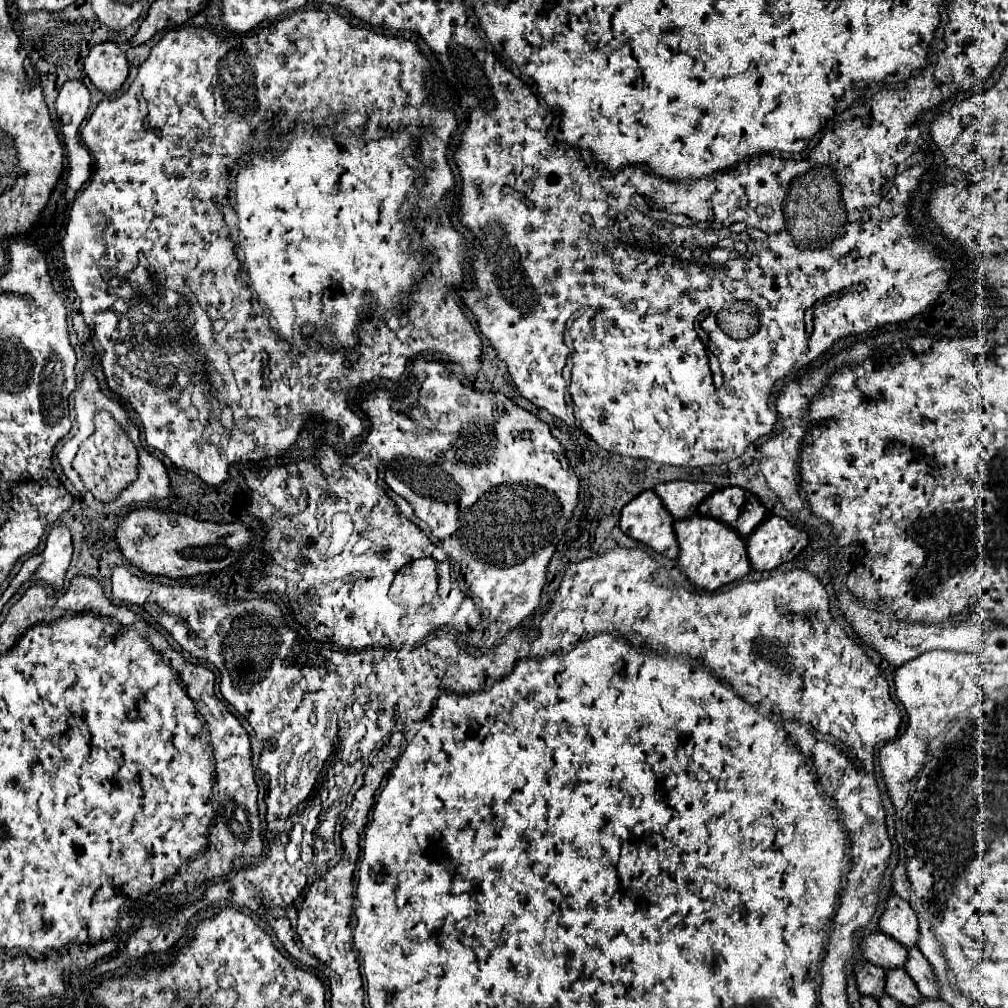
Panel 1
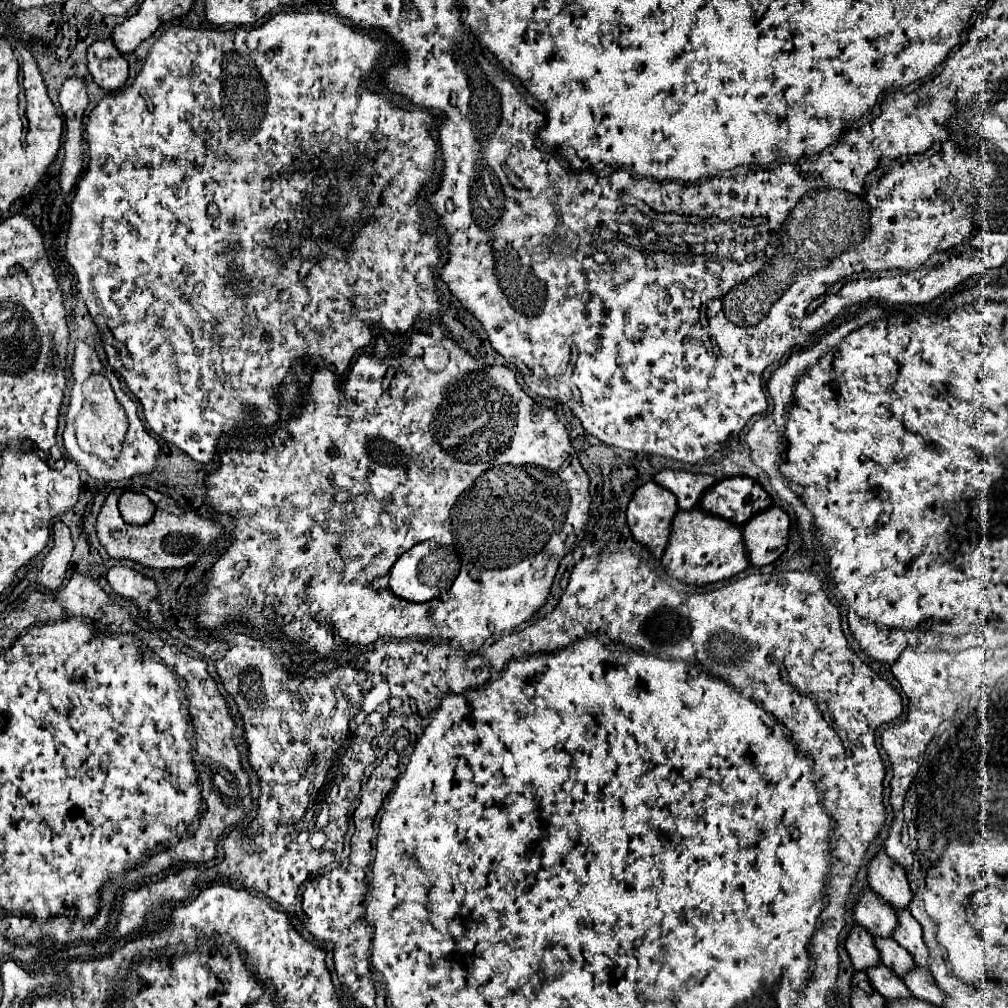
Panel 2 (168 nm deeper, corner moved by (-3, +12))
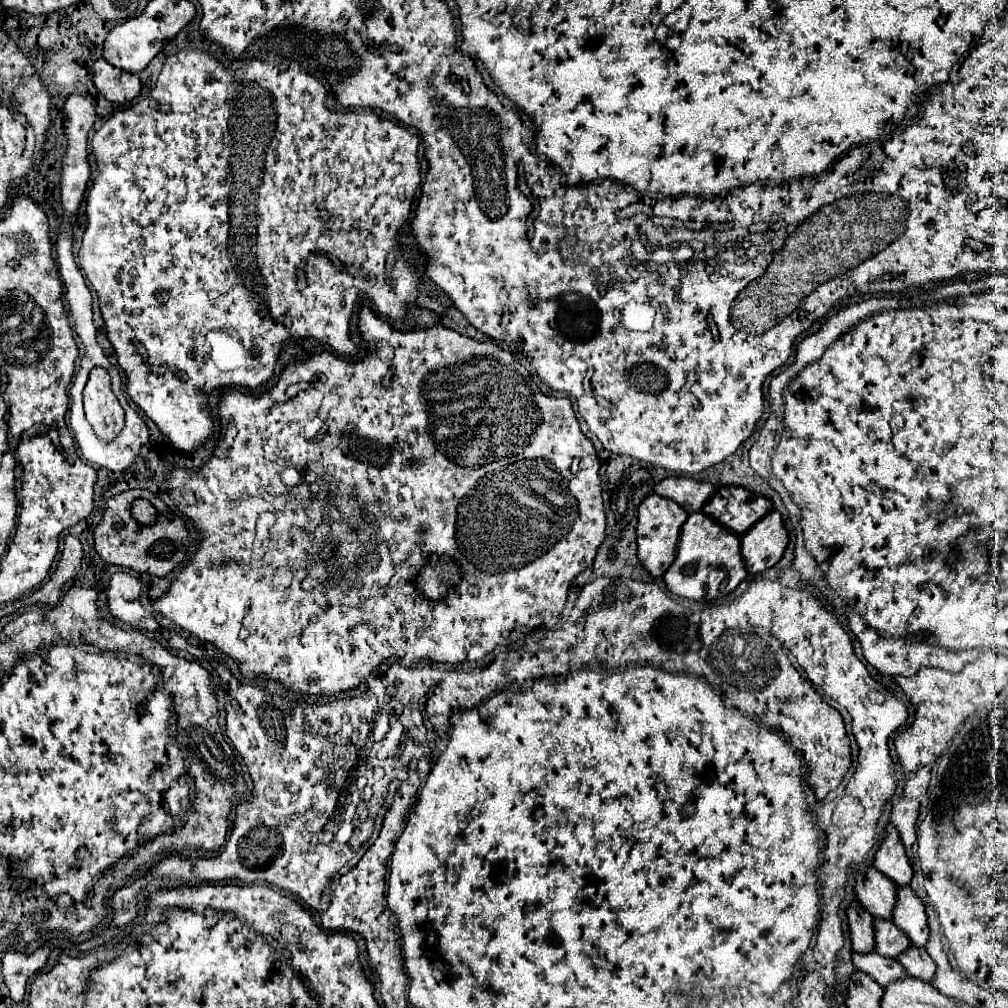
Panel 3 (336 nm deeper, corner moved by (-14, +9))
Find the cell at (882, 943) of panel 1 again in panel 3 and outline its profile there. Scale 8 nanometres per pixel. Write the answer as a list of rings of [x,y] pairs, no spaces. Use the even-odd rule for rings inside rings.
[[[870,867],[866,871],[866,879],[858,881],[854,891],[860,905],[870,915],[884,921],[892,919],[892,911],[896,905],[896,885],[888,877],[884,877],[874,867]]]

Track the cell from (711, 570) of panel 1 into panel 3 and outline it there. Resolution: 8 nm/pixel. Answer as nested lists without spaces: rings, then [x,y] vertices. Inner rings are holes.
[[[698,511],[692,513],[682,525],[676,559],[664,573],[664,583],[674,595],[706,601],[728,595],[746,575],[748,573],[740,553],[740,537],[734,535],[734,531],[726,531],[720,523],[714,523],[714,519],[706,517],[706,513]]]

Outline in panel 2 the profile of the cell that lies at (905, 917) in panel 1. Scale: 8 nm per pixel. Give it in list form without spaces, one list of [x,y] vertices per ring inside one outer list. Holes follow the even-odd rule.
[[[879,850],[867,864],[867,882],[895,910],[909,906],[911,888],[905,878],[905,870],[883,850]]]

